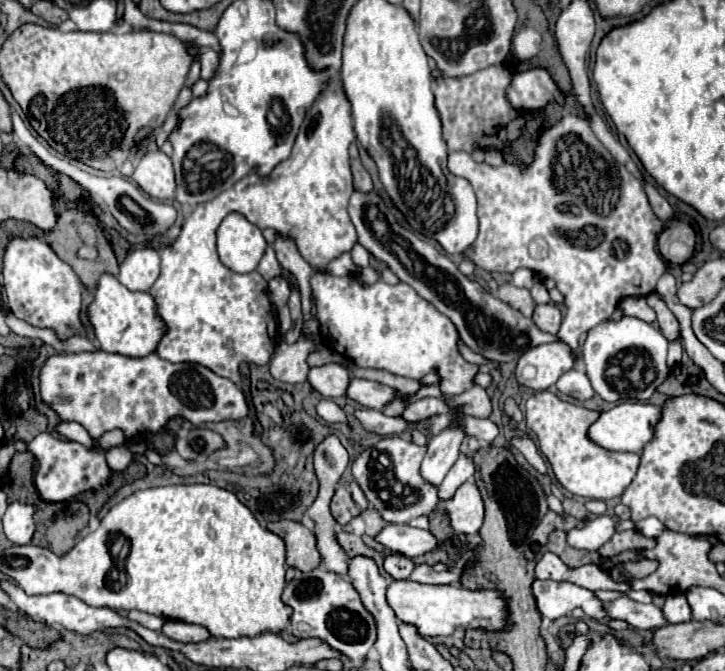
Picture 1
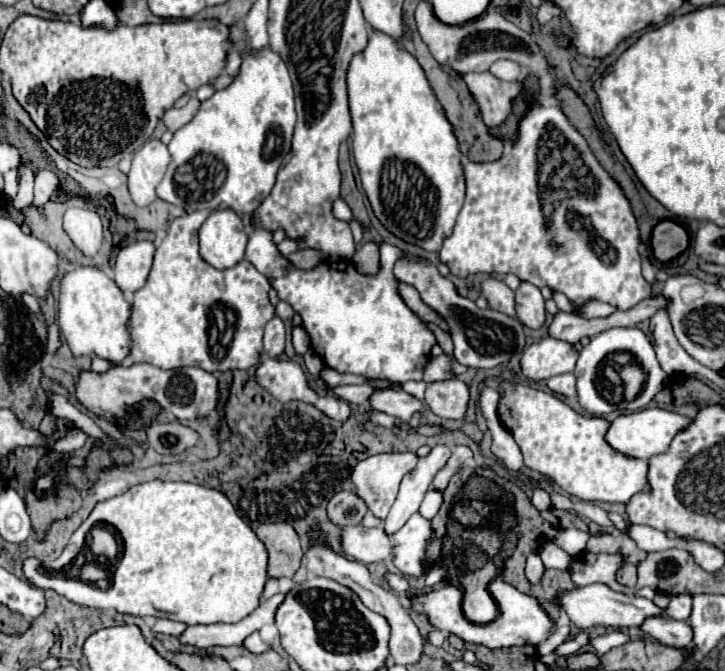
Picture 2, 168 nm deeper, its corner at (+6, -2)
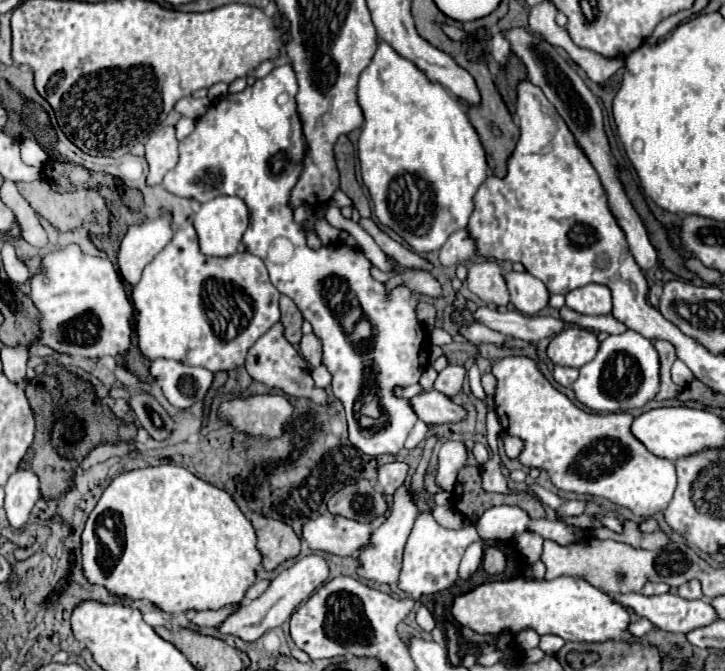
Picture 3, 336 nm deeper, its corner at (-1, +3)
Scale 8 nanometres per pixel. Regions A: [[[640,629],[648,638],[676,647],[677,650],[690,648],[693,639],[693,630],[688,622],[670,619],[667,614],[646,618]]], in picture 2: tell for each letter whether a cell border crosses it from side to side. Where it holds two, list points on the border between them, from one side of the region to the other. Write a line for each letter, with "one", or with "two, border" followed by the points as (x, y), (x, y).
A: one

